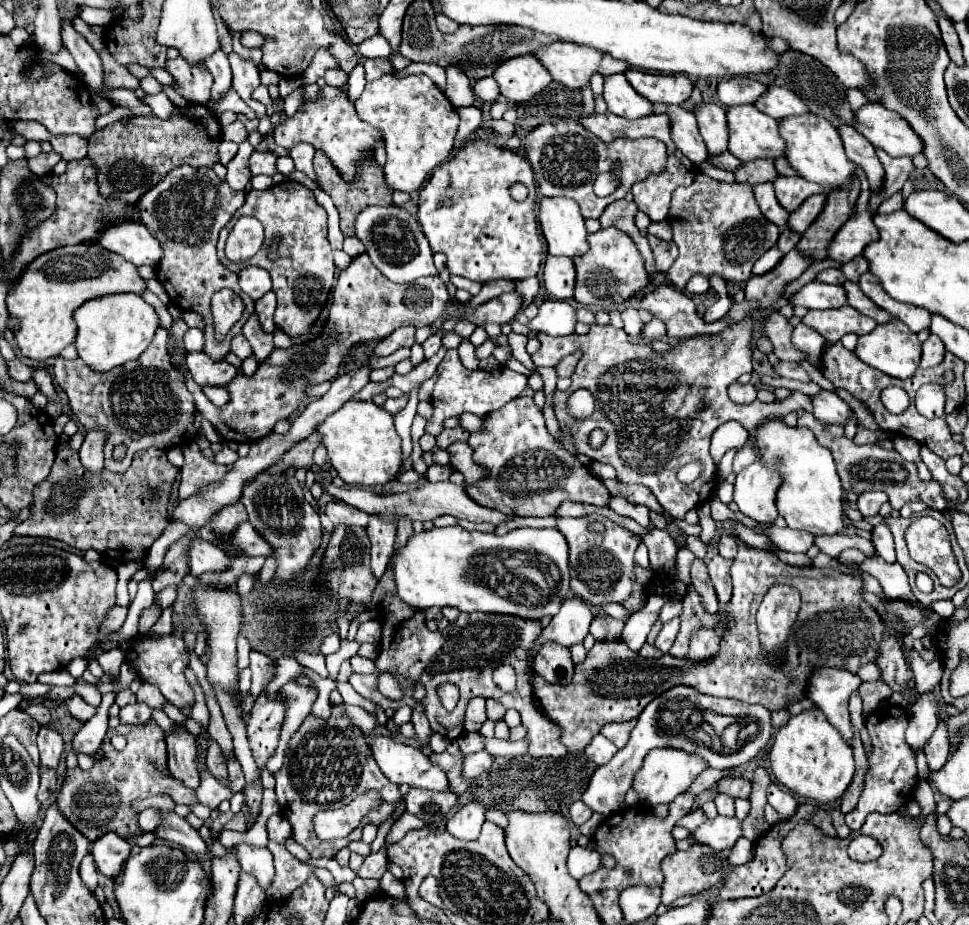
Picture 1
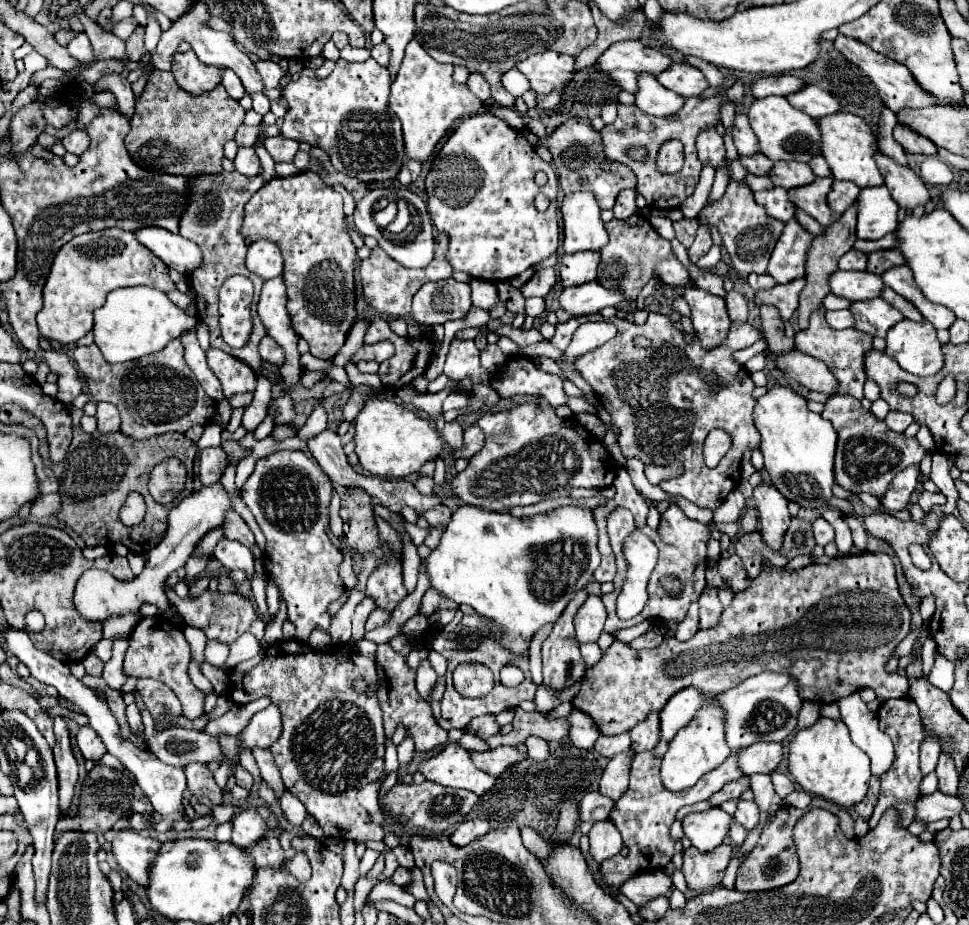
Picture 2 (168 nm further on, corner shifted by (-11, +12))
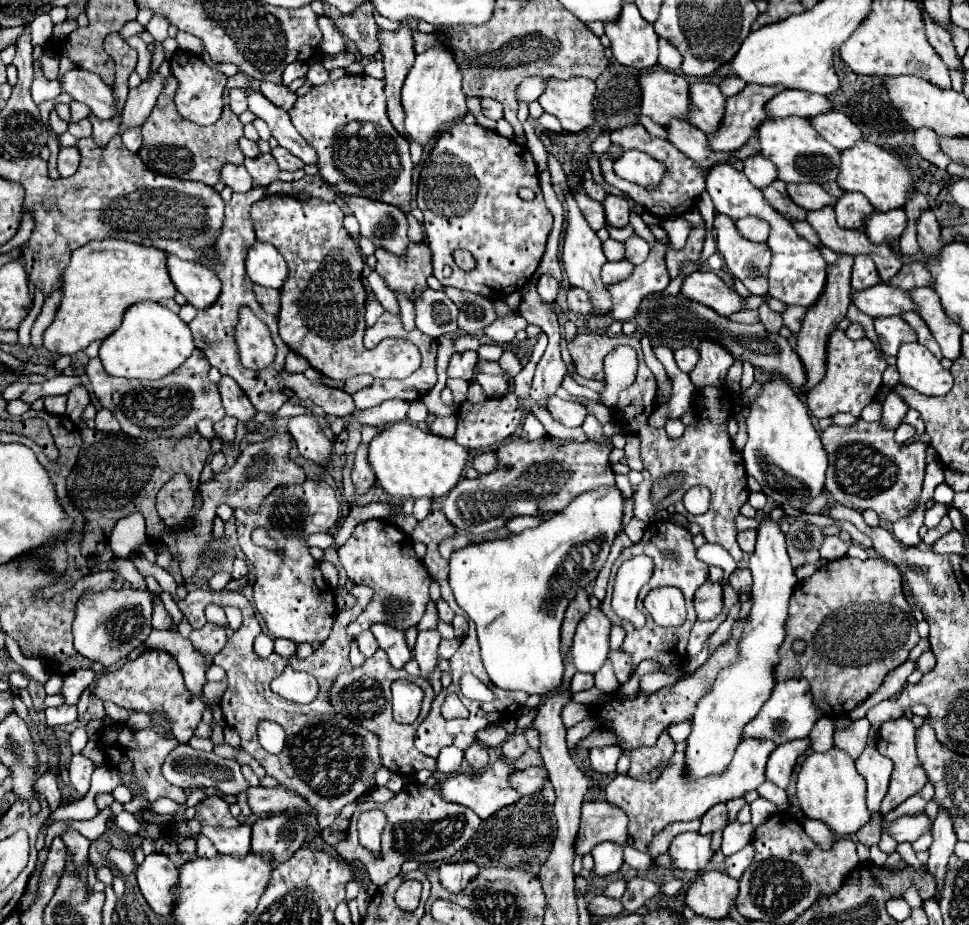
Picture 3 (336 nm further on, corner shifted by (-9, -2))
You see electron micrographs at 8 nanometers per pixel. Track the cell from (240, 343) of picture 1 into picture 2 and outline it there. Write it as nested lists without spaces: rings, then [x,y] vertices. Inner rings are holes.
[[[264,336],[258,344],[258,350],[260,350],[260,356],[266,360],[266,362],[272,362],[272,364],[278,364],[282,366],[284,362],[284,352],[280,350],[280,346],[276,346],[276,342],[272,342],[272,338]]]

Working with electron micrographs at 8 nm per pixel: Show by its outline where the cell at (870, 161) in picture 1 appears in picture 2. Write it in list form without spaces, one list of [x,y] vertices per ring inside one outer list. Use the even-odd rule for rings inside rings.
[[[876,150],[874,156],[880,174],[884,174],[884,184],[890,190],[892,198],[906,210],[914,210],[918,204],[926,204],[930,200],[930,192],[920,176],[908,168],[886,156],[882,150]]]

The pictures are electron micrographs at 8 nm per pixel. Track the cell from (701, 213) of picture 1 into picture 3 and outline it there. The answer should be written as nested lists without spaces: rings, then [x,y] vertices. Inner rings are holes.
[[[716,216],[714,228],[718,232],[718,252],[730,274],[738,278],[750,294],[764,296],[768,292],[770,266],[770,250],[766,244],[750,244],[750,240],[742,240],[734,222],[726,220],[726,216]]]

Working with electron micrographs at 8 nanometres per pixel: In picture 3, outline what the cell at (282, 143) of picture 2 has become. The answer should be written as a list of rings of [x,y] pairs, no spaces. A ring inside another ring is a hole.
[[[272,148],[272,156],[276,158],[276,162],[278,162],[278,166],[280,166],[280,170],[290,170],[290,172],[294,172],[294,170],[302,170],[304,168],[304,164],[302,164],[302,160],[298,160],[294,154],[290,154],[286,148]]]

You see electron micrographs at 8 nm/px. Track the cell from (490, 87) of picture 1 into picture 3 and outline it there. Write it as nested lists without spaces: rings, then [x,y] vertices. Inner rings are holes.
[[[526,78],[520,88],[518,88],[518,100],[524,100],[524,102],[532,102],[532,100],[538,100],[538,96],[546,90],[546,80],[544,78]]]

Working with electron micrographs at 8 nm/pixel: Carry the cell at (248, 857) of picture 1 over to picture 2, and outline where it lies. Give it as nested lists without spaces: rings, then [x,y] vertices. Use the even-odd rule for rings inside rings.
[[[242,810],[236,818],[232,818],[232,824],[232,844],[236,844],[238,848],[250,848],[272,832],[272,828],[262,820],[256,810]]]

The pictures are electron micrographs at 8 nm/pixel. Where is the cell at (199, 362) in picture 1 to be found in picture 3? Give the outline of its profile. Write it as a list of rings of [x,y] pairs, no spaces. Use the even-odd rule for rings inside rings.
[[[222,376],[218,390],[228,416],[238,418],[240,422],[250,422],[256,416],[256,408],[250,404],[248,396],[242,392],[242,388],[238,388],[238,384],[230,376]]]

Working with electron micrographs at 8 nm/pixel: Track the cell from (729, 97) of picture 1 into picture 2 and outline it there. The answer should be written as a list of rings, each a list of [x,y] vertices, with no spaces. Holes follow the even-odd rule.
[[[780,74],[780,76],[764,76],[764,78],[754,80],[750,84],[750,92],[752,92],[754,98],[764,98],[764,96],[770,96],[770,94],[786,96],[786,94],[800,90],[802,86],[804,86],[804,82],[798,80],[796,76]]]

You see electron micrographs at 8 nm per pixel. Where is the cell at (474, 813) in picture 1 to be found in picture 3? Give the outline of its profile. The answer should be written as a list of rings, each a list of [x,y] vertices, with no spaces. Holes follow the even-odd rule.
[[[458,862],[458,864],[440,864],[438,878],[440,884],[450,892],[450,894],[460,894],[470,880],[478,876],[478,866],[474,862]]]

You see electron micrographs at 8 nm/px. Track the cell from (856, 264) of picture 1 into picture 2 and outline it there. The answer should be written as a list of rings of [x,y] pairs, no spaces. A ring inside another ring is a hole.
[[[896,248],[892,250],[876,250],[868,254],[868,266],[866,270],[872,274],[882,274],[882,270],[888,270],[890,266],[898,266],[904,264],[902,254],[896,252]]]

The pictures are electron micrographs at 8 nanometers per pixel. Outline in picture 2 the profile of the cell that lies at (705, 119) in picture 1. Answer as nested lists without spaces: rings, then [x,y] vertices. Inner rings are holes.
[[[736,114],[736,122],[732,126],[732,140],[738,148],[738,154],[754,154],[760,150],[756,146],[756,136],[752,134],[752,128],[744,114]]]

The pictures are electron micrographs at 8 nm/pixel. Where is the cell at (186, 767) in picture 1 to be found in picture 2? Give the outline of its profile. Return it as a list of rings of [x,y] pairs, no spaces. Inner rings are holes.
[[[192,762],[184,768],[184,772],[188,778],[188,788],[196,798],[206,796],[212,804],[222,804],[222,788],[216,784],[208,764]]]

